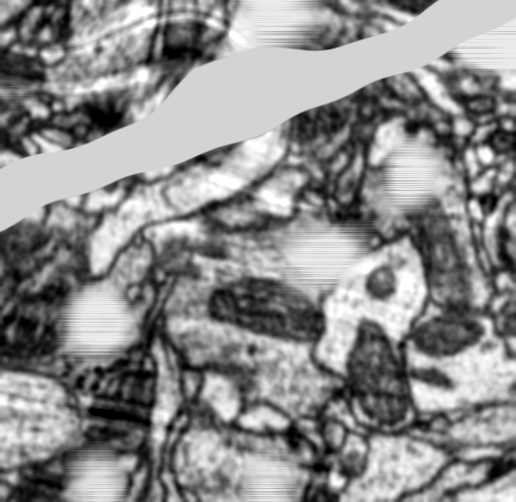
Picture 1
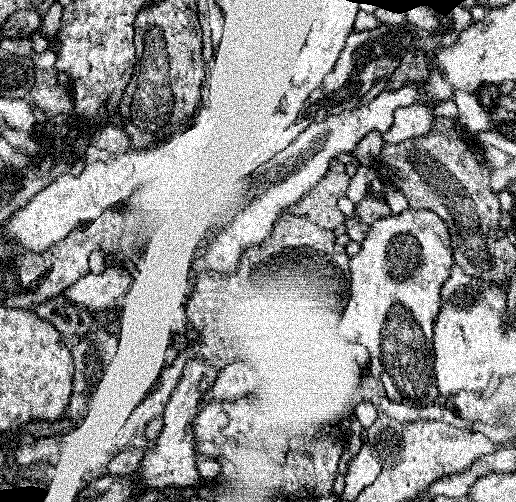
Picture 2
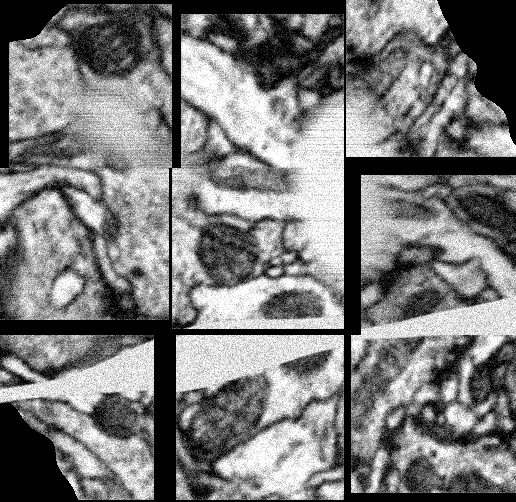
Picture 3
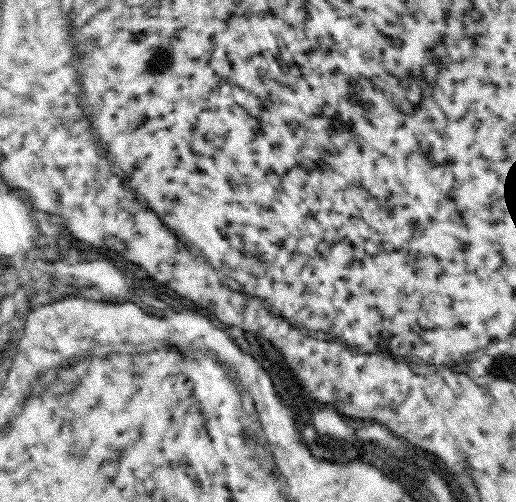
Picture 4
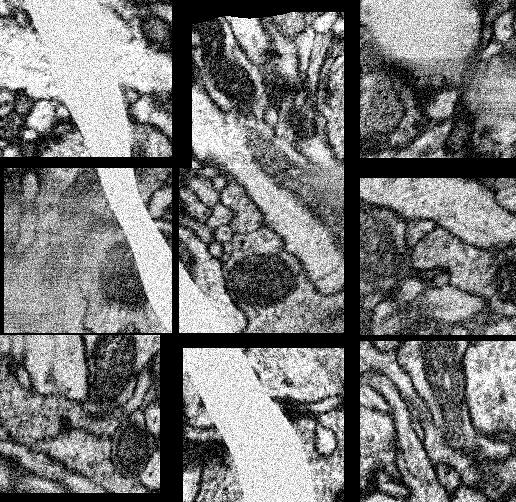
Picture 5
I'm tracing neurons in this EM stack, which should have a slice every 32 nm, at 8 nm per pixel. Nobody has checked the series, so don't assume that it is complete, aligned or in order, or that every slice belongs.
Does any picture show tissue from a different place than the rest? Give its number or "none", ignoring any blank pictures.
4

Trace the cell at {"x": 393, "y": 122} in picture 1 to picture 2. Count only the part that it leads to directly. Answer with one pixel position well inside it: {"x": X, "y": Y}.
{"x": 410, "y": 122}

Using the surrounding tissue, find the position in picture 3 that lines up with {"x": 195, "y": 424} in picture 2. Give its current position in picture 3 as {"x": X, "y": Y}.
{"x": 46, "y": 192}

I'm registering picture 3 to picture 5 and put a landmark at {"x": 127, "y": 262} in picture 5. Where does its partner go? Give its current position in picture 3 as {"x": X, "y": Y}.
{"x": 297, "y": 310}

